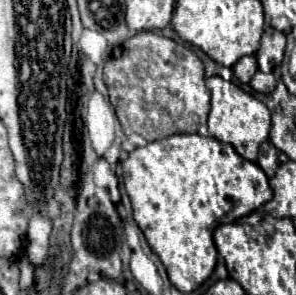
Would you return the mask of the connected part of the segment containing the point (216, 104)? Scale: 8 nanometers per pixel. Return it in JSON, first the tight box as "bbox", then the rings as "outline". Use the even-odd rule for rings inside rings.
{"bbox":[205,76,271,162],"outline":[[[211,76],[205,80],[205,84],[211,92],[211,112],[207,120],[209,136],[217,138],[223,144],[231,144],[237,150],[237,154],[241,154],[245,160],[255,162],[261,142],[265,142],[269,136],[269,128],[271,128],[269,108],[257,98],[253,98],[251,94],[243,92],[233,82],[223,80],[221,76]]]}

